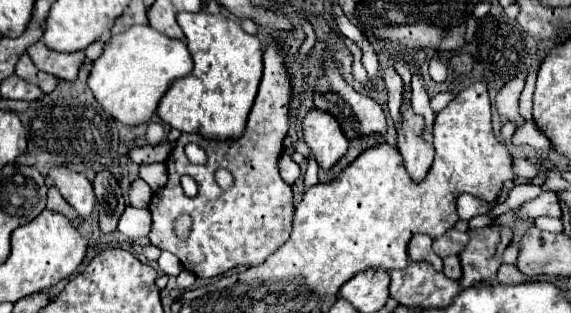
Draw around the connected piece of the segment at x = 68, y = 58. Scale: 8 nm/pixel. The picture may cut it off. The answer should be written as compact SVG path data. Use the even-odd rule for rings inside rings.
M35 42L27 54L39 66L39 70L55 74L61 80L75 80L81 62L85 60L85 52L57 52L49 50L43 42Z

